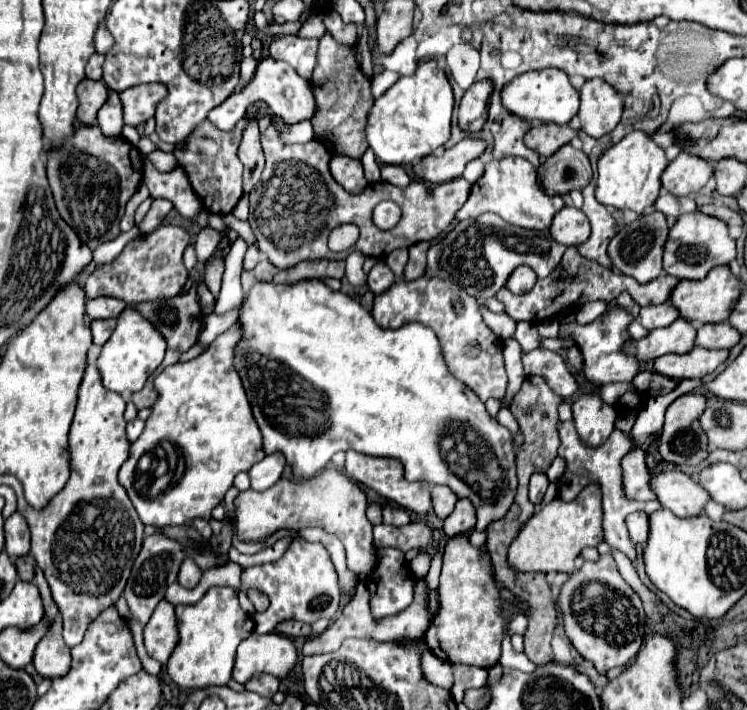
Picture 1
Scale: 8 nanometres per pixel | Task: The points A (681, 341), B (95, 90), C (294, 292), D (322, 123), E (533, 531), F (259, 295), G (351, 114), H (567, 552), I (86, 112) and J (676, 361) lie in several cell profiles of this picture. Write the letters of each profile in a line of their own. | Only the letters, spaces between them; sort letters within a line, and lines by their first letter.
A
B I
C F
D G
E H
J

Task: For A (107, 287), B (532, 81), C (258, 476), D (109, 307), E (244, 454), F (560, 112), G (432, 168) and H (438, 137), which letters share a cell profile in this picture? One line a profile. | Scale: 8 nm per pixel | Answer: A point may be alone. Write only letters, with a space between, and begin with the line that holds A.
A
B F
C
D
E
G
H

